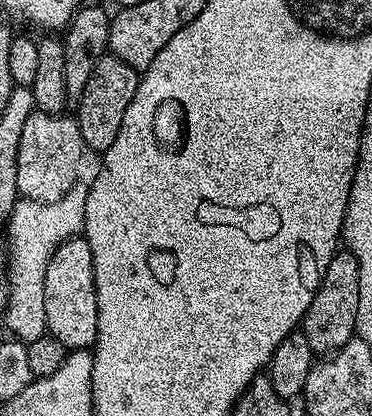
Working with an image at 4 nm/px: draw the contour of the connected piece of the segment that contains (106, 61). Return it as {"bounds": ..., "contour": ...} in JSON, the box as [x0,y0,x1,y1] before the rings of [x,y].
{"bounds":[76,52,139,152],"contour":[[[108,52],[103,58],[96,60],[92,76],[88,79],[88,84],[84,84],[82,97],[76,102],[76,121],[87,151],[104,152],[110,147],[112,140],[116,140],[120,124],[124,120],[124,112],[128,112],[128,104],[132,104],[132,96],[136,96],[139,81],[139,71],[133,70],[131,66],[124,64],[124,60],[112,53]]]}

